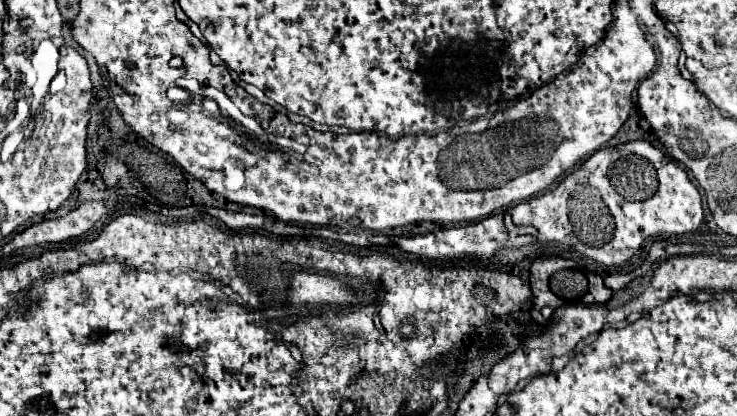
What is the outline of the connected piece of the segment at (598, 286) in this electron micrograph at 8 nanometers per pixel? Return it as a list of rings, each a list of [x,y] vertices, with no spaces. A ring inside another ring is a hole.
[[[590,272],[588,274],[588,292],[580,298],[584,304],[606,304],[612,298],[612,290],[604,286],[604,280]]]

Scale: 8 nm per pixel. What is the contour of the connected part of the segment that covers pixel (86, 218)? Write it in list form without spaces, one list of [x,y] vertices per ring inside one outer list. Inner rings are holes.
[[[84,202],[64,218],[44,220],[16,234],[12,240],[12,248],[36,246],[44,242],[62,242],[74,236],[82,236],[100,220],[104,212],[106,212],[104,202]]]

